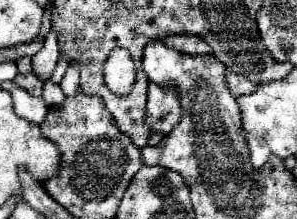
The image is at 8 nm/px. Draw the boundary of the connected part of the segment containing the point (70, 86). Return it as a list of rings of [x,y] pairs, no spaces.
[[[70,65],[70,67],[68,67],[68,71],[66,71],[66,75],[64,75],[64,79],[62,79],[60,87],[62,87],[62,91],[64,91],[64,95],[66,95],[66,97],[70,97],[72,93],[74,93],[74,95],[78,95],[80,83],[78,83],[78,69],[74,69],[74,65]]]

